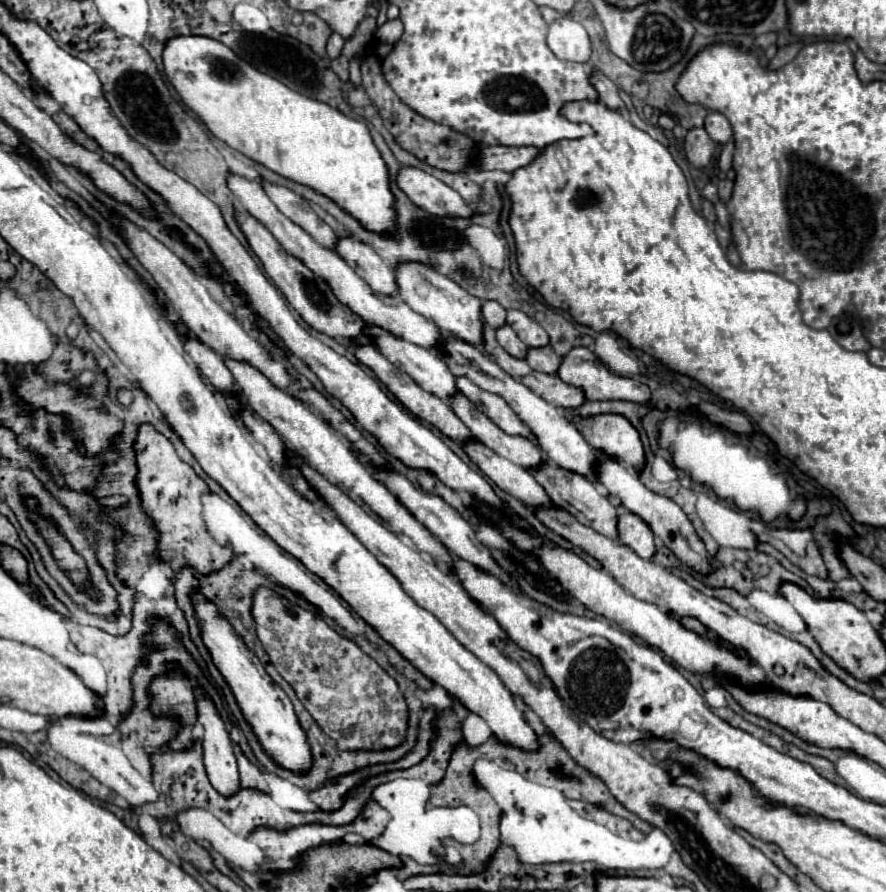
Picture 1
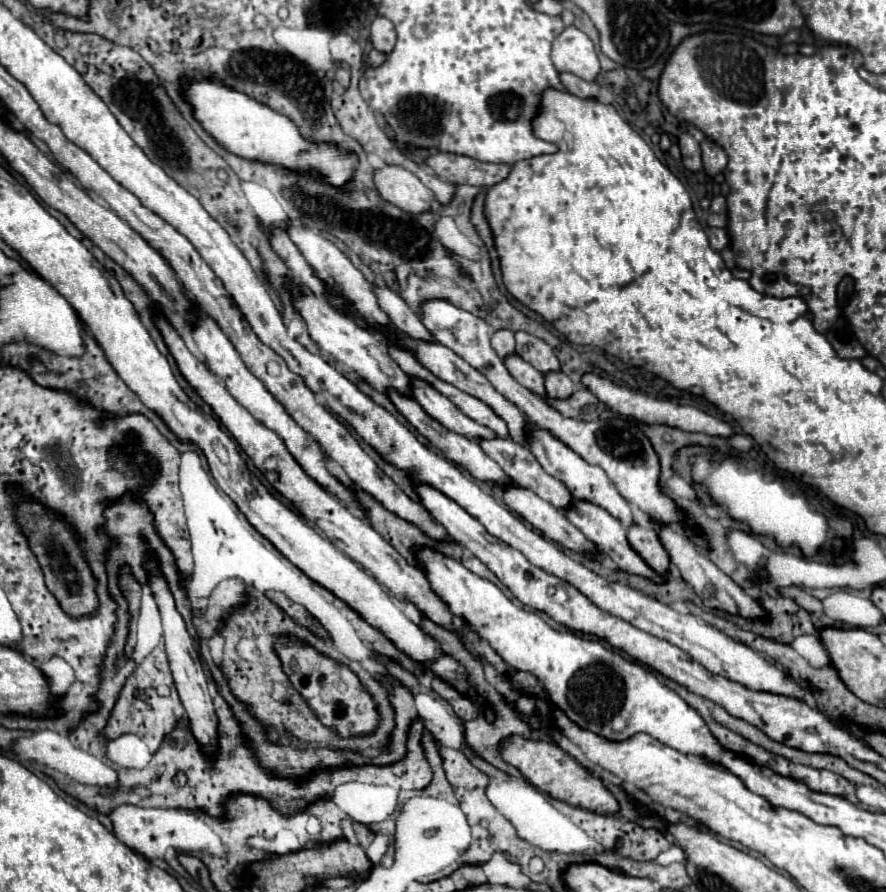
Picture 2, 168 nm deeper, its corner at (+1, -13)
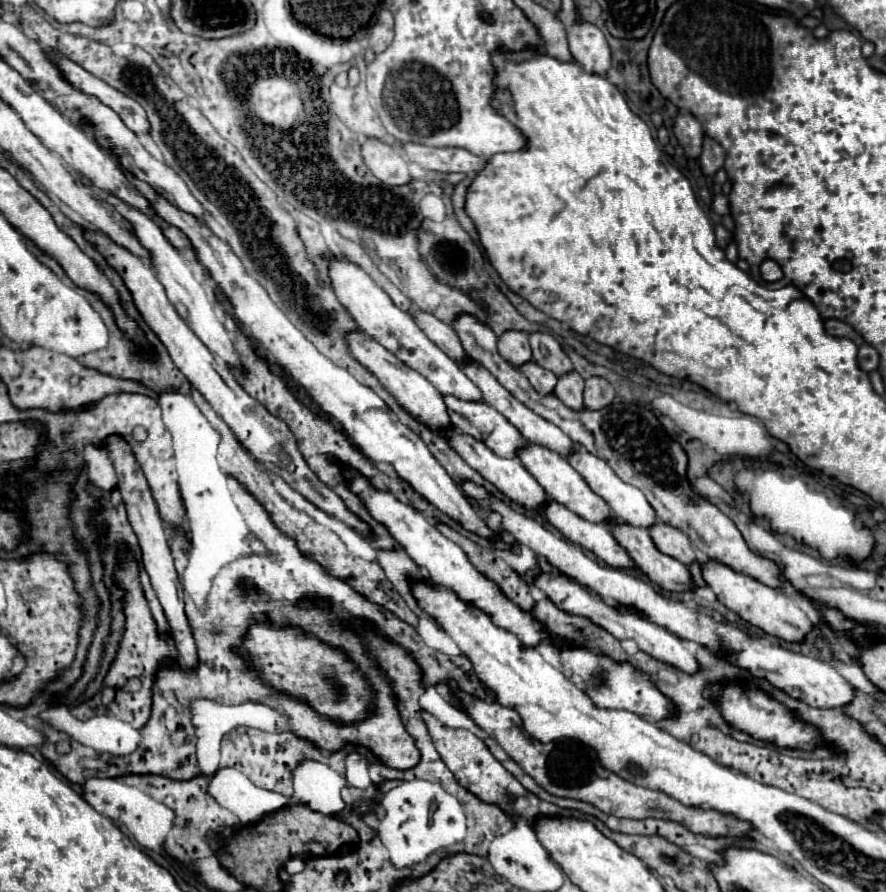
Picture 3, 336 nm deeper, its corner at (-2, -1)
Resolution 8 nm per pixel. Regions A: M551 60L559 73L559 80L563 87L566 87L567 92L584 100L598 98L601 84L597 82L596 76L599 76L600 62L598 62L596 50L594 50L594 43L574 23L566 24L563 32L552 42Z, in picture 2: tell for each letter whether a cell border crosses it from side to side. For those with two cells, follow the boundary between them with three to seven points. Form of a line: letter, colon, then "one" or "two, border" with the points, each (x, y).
A: two, border (559, 73), (569, 72), (586, 80), (596, 80)

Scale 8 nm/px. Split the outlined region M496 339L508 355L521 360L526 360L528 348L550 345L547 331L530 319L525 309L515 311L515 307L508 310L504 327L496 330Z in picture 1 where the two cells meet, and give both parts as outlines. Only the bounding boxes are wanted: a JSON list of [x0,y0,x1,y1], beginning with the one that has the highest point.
[[506,307,550,348],[496,324,528,360]]

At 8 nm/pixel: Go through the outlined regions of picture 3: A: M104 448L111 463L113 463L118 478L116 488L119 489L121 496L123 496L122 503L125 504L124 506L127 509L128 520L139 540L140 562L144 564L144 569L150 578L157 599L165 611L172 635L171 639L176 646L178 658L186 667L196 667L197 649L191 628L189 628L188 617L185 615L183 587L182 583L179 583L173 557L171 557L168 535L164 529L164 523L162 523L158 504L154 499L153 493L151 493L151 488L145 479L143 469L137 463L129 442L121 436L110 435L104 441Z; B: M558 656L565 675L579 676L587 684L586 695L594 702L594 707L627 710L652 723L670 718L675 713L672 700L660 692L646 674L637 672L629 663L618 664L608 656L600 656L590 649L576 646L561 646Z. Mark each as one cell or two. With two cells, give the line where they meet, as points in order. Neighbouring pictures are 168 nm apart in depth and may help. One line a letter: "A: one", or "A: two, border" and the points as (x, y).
A: one
B: one

